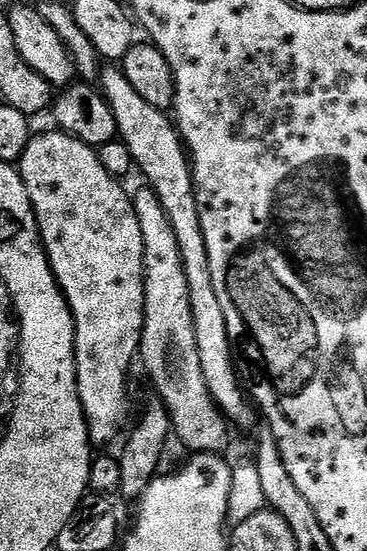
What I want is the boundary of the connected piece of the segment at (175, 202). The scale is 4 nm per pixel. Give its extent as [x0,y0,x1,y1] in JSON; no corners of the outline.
[100,66,256,429]

